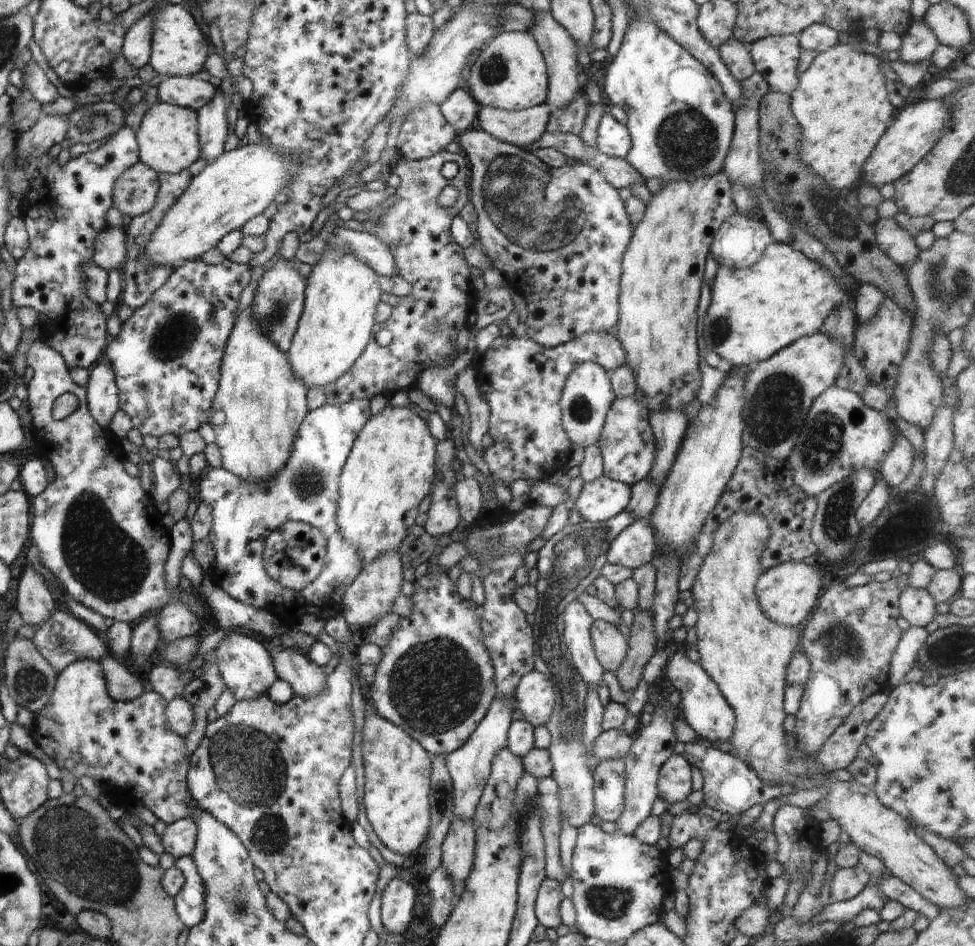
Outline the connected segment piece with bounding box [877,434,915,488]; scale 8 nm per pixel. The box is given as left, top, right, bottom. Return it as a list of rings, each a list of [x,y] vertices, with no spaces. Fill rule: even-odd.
[[[900,435],[896,438],[892,450],[886,454],[886,458],[879,462],[877,475],[879,479],[883,480],[889,487],[898,486],[906,480],[906,476],[910,474],[912,462],[914,462],[915,448],[910,441],[904,436]]]

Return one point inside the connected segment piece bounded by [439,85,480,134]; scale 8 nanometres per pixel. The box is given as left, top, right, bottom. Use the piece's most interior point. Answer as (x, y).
(460, 109)

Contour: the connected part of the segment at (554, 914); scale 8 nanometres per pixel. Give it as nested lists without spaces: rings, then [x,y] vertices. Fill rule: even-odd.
[[[544,878],[535,898],[535,913],[537,921],[544,928],[556,928],[562,924],[560,902],[565,898],[560,882],[552,878]]]

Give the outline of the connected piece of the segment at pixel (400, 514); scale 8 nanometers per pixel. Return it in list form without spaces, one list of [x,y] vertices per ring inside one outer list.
[[[387,404],[381,413],[371,415],[356,438],[339,478],[338,512],[336,522],[344,540],[354,548],[362,567],[368,566],[386,552],[398,550],[402,540],[415,525],[420,502],[430,495],[436,474],[437,440],[429,426],[411,406],[397,407]]]

